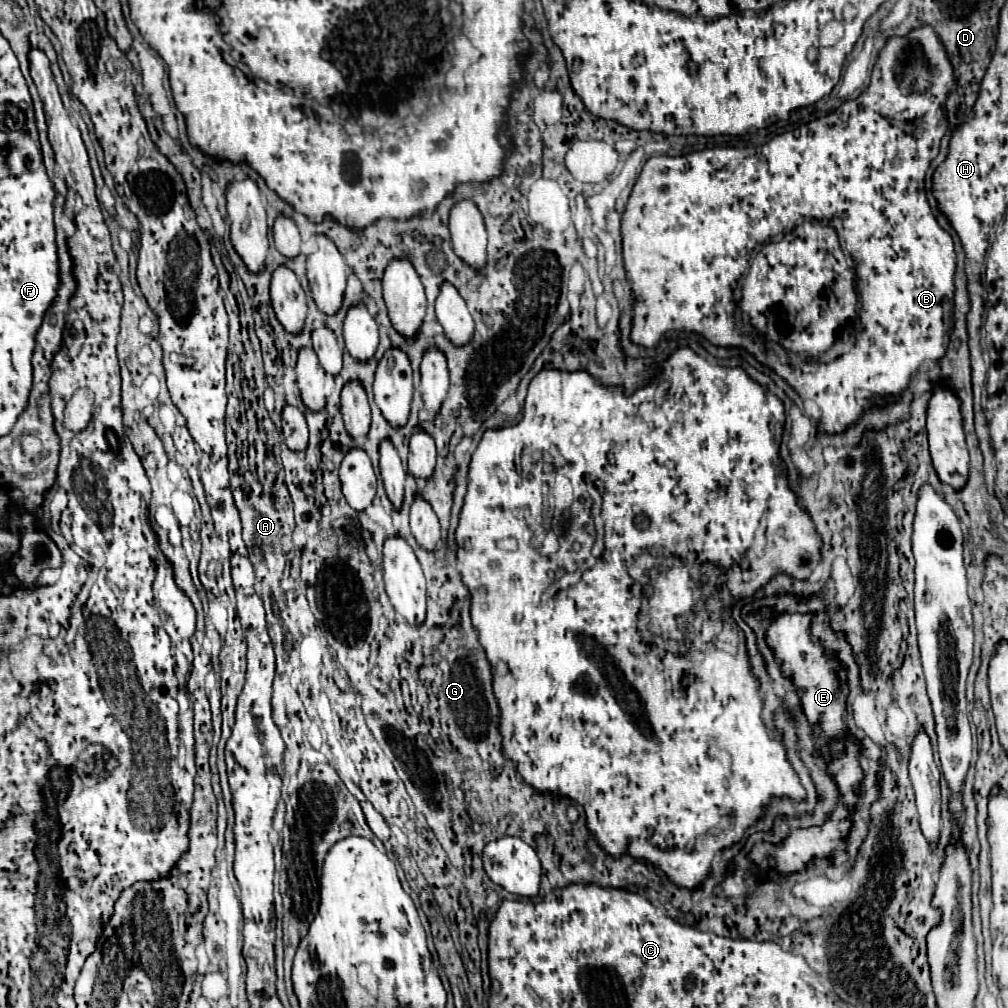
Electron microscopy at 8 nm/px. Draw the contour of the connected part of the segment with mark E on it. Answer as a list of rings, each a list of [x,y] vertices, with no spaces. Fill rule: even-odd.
[[[783,614],[771,620],[767,628],[767,644],[775,650],[775,656],[781,662],[783,674],[791,676],[799,688],[803,710],[811,724],[819,724],[821,742],[829,742],[831,738],[845,736],[847,728],[843,722],[845,714],[845,672],[839,668],[835,660],[823,656],[823,650],[809,636],[809,614]],[[841,680],[841,682],[839,682]],[[825,718],[825,722],[823,722]]]

